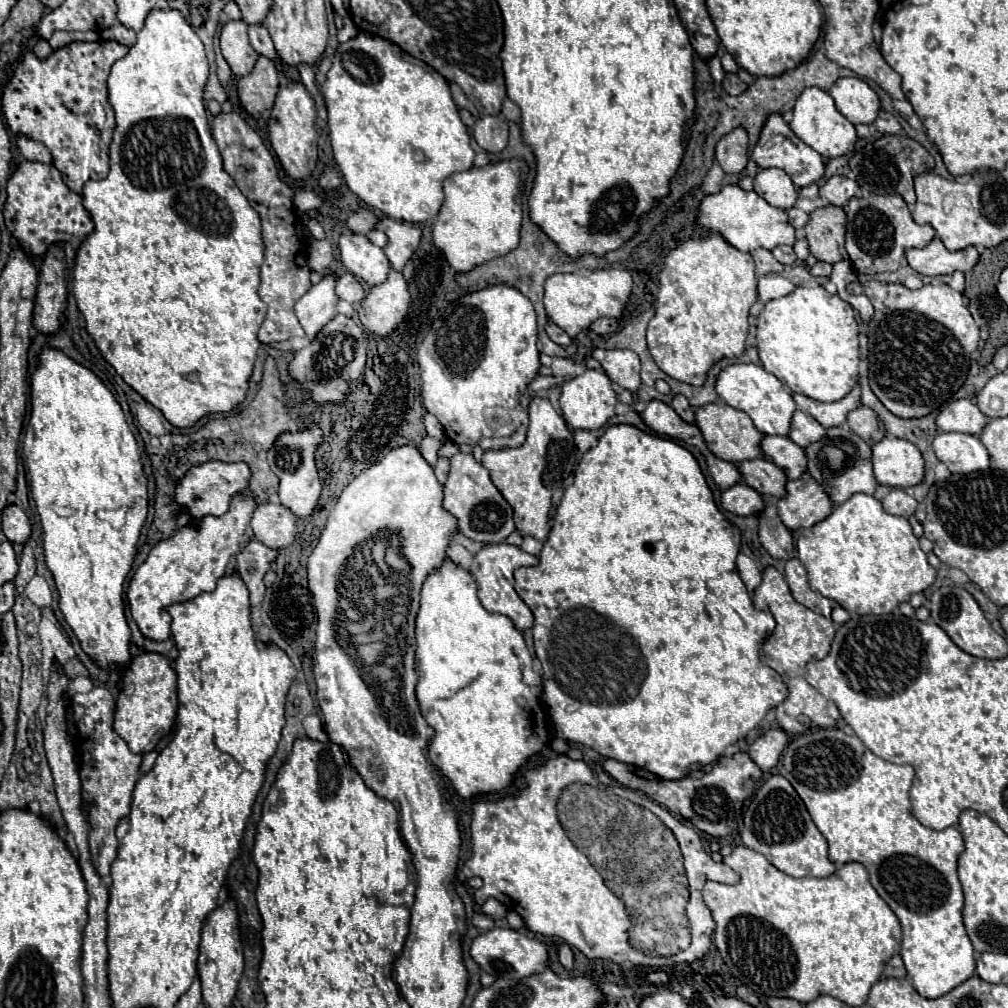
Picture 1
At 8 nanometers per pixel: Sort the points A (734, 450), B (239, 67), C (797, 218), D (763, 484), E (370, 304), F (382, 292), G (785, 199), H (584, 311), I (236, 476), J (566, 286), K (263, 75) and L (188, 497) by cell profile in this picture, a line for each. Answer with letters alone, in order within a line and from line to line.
A
B
C
D
E F
G
H J
I L
K

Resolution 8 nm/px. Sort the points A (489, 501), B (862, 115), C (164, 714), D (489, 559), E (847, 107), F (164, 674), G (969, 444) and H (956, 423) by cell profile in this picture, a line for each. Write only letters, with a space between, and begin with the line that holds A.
A
B E
C F
D
G
H

